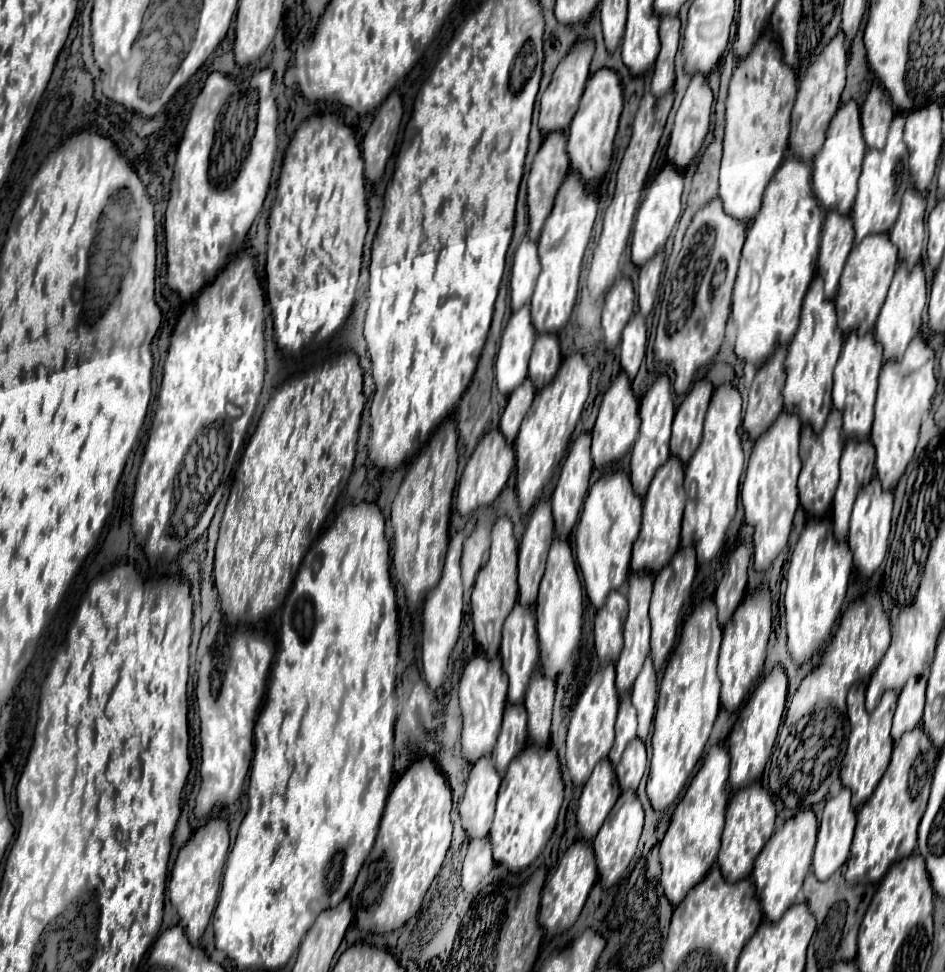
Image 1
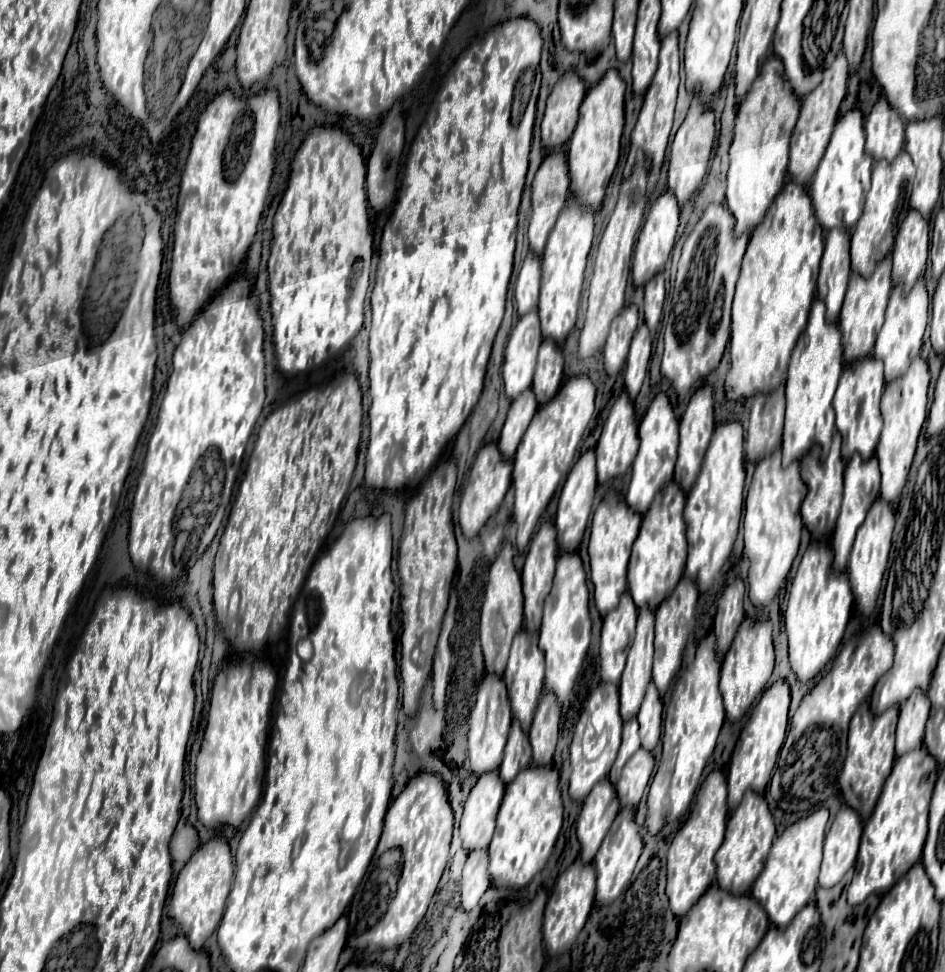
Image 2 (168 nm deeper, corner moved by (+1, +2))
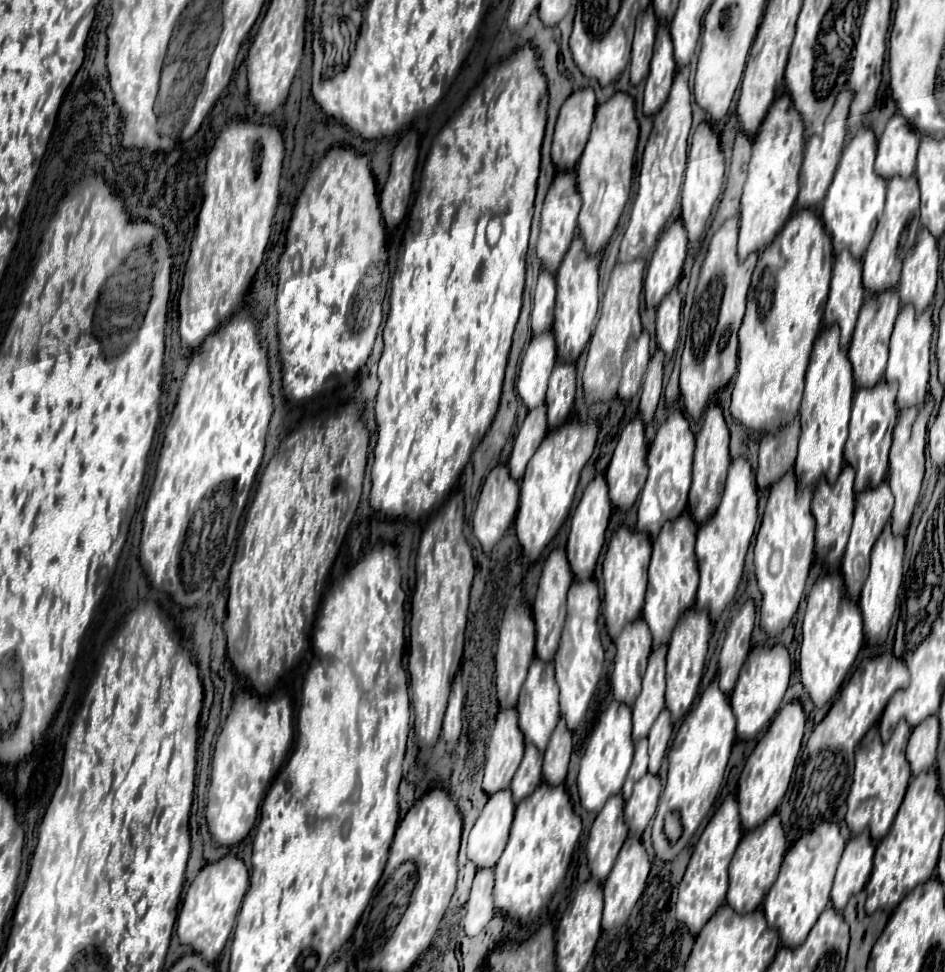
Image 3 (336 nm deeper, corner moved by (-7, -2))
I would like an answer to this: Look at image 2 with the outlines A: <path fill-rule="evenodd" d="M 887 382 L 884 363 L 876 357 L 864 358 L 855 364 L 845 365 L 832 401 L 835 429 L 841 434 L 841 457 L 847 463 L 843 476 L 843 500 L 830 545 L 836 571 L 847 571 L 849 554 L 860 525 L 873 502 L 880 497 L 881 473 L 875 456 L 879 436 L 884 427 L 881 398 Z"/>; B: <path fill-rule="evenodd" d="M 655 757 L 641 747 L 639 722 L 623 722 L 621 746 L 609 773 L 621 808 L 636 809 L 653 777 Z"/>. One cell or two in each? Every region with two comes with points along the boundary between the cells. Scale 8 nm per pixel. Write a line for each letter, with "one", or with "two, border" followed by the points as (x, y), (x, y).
A: two, border (874, 455), (865, 461), (856, 453), (846, 462)
B: two, border (640, 746), (623, 765), (617, 782), (614, 784)

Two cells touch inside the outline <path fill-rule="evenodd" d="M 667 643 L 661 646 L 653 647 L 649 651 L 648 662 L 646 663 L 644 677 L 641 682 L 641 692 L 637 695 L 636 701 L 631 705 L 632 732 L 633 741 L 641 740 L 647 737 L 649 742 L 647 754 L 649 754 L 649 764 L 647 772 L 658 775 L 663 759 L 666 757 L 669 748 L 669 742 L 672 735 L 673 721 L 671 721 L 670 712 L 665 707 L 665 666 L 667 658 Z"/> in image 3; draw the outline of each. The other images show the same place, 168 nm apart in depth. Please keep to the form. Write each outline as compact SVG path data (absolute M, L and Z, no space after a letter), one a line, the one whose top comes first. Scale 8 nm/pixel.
M663 643L649 651L648 662L641 682L641 692L631 705L631 737L634 742L648 737L653 722L665 707L667 650L667 643Z
M664 707L657 715L652 728L649 730L647 741L649 742L647 754L649 754L649 764L647 772L658 775L663 759L666 757L669 742L672 735L673 721L670 712Z

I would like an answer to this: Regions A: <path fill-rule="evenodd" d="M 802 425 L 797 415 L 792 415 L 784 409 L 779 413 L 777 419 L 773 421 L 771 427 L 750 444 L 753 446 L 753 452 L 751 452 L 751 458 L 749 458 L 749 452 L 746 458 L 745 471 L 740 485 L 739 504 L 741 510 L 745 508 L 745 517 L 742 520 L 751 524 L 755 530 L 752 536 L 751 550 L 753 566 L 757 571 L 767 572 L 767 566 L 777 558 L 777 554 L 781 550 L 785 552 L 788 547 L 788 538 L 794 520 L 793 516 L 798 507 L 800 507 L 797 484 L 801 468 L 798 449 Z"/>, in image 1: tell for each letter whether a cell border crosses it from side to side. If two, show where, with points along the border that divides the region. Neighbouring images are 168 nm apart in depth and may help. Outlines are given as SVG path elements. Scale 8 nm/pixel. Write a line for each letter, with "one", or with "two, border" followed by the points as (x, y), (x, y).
A: one

